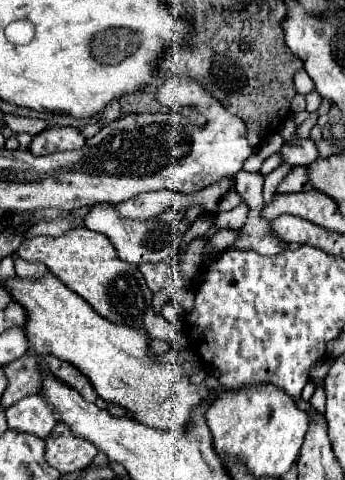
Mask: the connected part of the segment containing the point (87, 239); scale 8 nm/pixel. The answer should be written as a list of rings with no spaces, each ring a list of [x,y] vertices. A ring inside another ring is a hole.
[[[77,226],[57,238],[33,236],[21,242],[17,254],[23,260],[45,264],[51,274],[55,274],[67,288],[77,292],[83,300],[87,300],[93,306],[93,310],[105,316],[107,320],[145,328],[151,340],[167,340],[173,348],[189,348],[187,328],[169,324],[161,314],[153,312],[151,290],[147,288],[143,274],[137,266],[119,260],[115,256],[115,248],[103,234]]]

